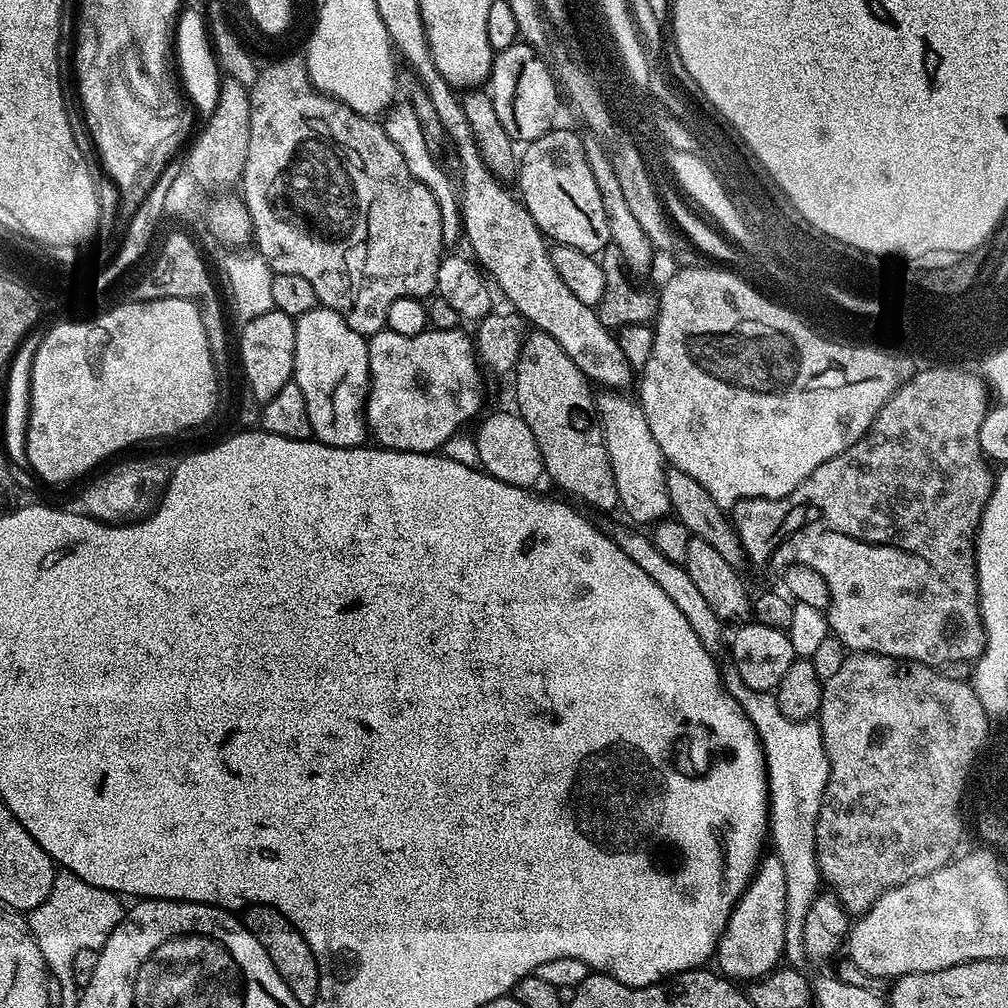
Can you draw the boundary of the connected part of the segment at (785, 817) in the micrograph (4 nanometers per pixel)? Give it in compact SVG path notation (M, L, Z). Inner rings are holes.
M732 676L732 680L723 680L724 689L740 703L746 718L756 731L756 737L760 740L760 749L764 751L764 767L768 777L768 832L774 854L778 862L782 862L782 874L786 874L786 906L784 917L786 918L786 930L784 931L784 960L789 965L800 966L805 963L803 946L803 927L806 926L806 914L814 902L817 893L821 891L822 881L820 867L816 861L816 823L818 814L823 804L824 786L826 781L826 746L822 742L819 723L815 719L791 720L778 710L778 702L772 692L754 690L746 686L746 682L740 680L740 676Z

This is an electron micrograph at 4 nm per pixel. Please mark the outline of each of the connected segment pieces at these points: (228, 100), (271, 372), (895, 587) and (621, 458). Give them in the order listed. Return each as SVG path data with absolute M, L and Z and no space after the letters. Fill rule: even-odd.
M233 78L220 81L218 90L218 106L203 121L204 129L195 136L187 149L192 157L192 170L204 184L221 185L225 190L241 183L244 178L246 154L250 151L250 110L252 94L250 88Z
M278 311L258 314L258 318L247 321L240 332L240 364L244 367L244 376L248 379L247 391L259 402L274 398L282 386L293 379L294 338L296 321L291 316Z
M921 367L884 403L864 437L854 442L854 446L842 450L842 454L822 462L822 466L818 466L818 470L814 470L814 474L806 477L797 488L790 490L790 494L777 500L759 496L753 500L740 500L734 505L730 516L736 525L745 557L756 564L805 564L807 568L818 570L818 574L826 578L832 595L826 612L831 635L837 636L845 649L877 652L880 656L917 660L920 664L933 666L956 664L959 660L975 661L984 651L984 623L980 617L980 595L976 581L976 532L980 529L980 519L994 483L994 472L988 469L989 461L980 450L980 427L990 407L988 396L989 389L976 372L963 372L960 368Z
M600 390L594 396L600 429L604 432L604 445L614 474L614 486L618 490L619 507L632 520L640 524L655 525L672 512L667 493L669 469L654 434L650 434L650 422L642 410L639 399L632 400L620 390Z

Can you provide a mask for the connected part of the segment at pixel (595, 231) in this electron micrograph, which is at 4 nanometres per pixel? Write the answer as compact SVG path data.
M561 126L553 127L542 138L531 141L518 160L518 196L534 222L549 241L565 244L589 254L599 254L608 247L612 235L598 194L598 182L586 162L584 140Z

